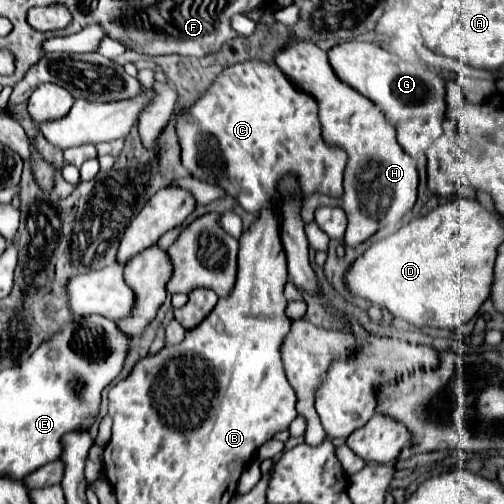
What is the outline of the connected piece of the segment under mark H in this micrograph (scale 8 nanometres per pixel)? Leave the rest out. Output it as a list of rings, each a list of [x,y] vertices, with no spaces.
[[[291,42],[283,52],[275,56],[277,66],[291,76],[309,96],[317,100],[319,122],[323,140],[329,146],[347,152],[345,168],[345,194],[341,198],[327,198],[323,194],[309,194],[303,198],[301,218],[303,222],[313,220],[313,212],[319,206],[337,206],[347,214],[347,236],[345,244],[357,246],[371,238],[377,230],[389,222],[399,222],[417,200],[417,164],[401,150],[395,138],[395,126],[383,116],[383,112],[355,88],[339,82],[333,72],[327,52],[319,50],[313,42]]]

